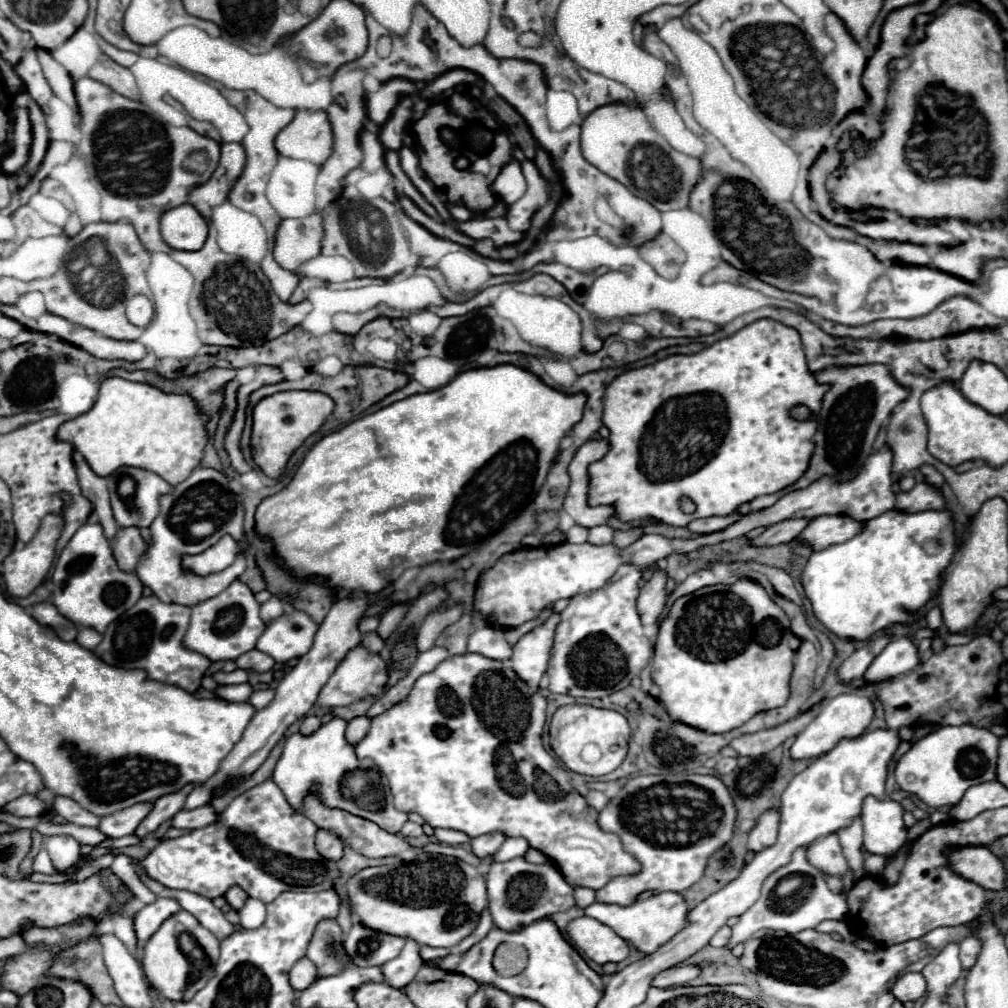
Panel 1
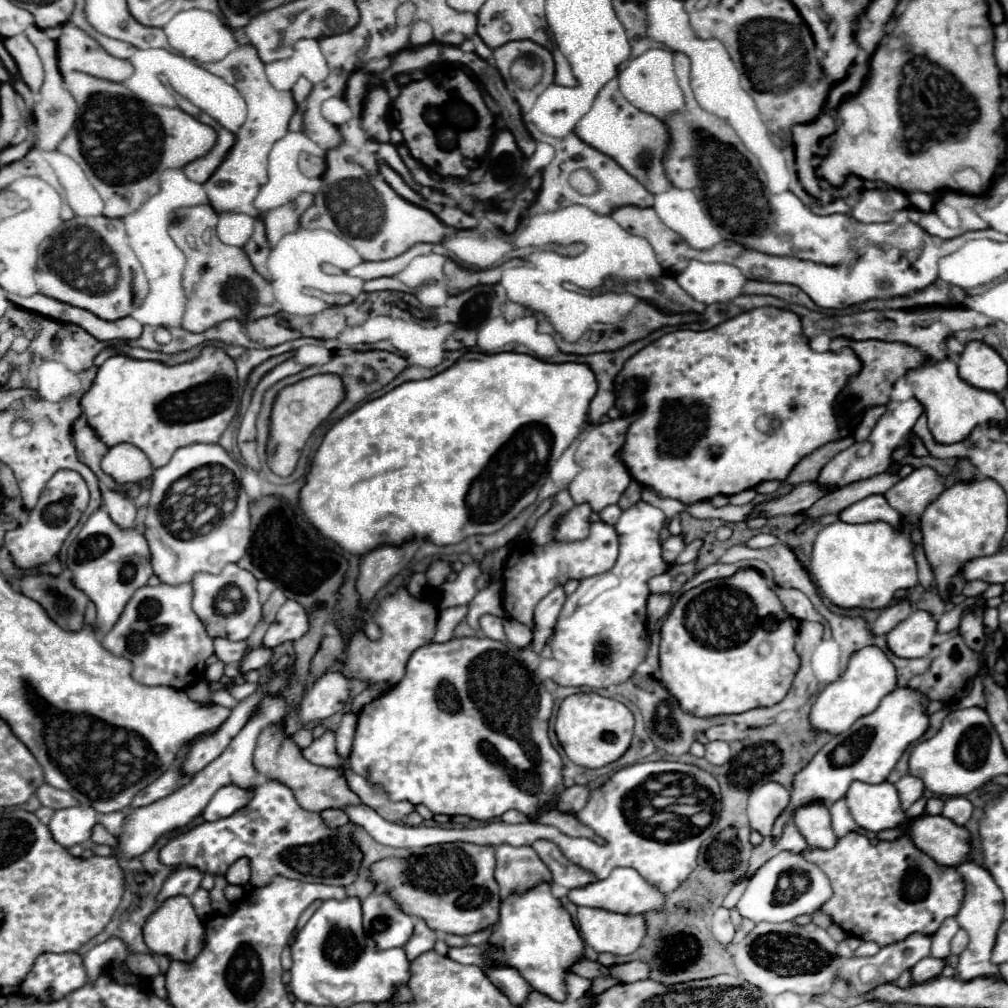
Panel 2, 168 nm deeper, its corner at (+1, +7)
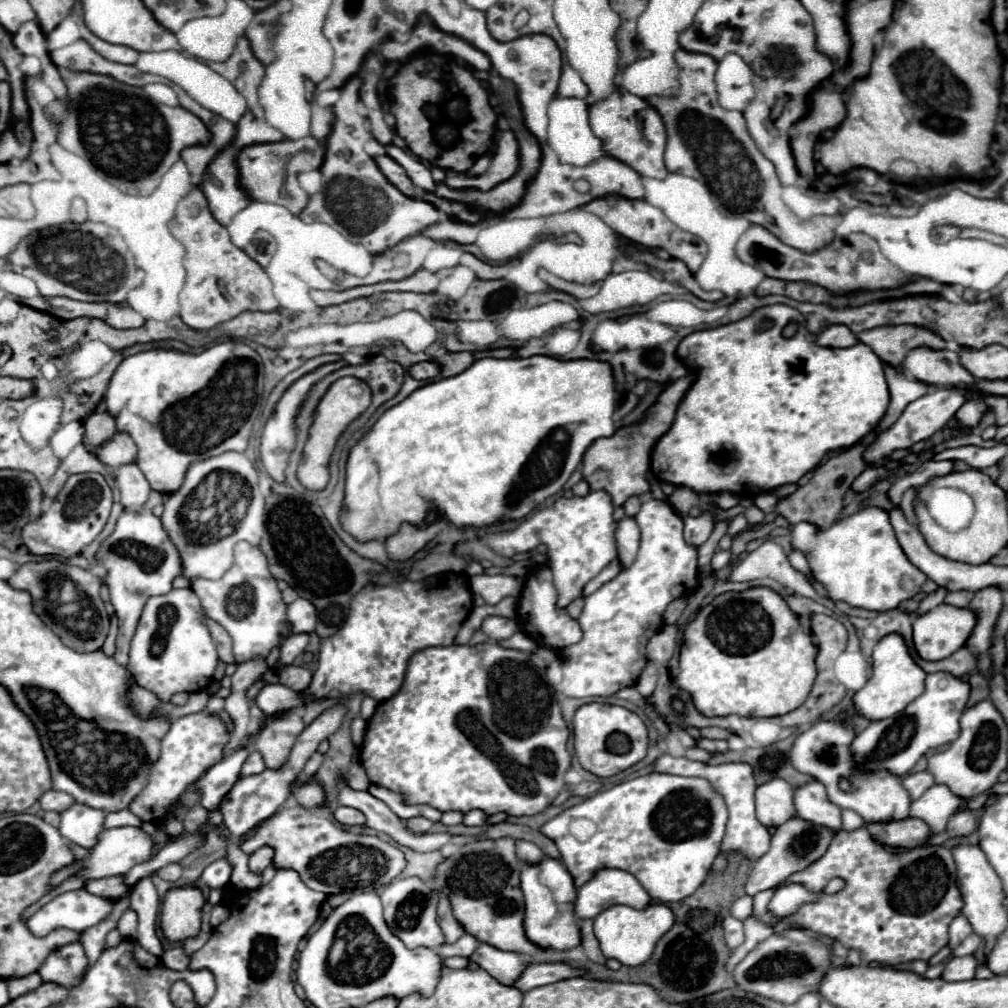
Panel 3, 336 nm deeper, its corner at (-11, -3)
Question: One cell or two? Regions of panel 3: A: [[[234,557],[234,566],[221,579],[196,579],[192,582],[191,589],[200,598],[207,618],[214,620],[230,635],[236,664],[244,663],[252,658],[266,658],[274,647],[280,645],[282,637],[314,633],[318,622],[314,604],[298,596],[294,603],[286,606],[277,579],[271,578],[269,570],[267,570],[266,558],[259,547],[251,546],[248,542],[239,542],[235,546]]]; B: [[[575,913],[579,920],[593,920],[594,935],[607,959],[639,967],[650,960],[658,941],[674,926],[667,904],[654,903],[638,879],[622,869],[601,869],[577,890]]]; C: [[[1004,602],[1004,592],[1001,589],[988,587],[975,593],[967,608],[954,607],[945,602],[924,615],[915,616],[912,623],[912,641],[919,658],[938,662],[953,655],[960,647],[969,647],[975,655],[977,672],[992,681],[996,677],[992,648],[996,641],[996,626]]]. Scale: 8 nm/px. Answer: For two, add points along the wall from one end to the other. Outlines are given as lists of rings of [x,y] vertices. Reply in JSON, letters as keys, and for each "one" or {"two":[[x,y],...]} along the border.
{"A":{"two":[[287,606],[285,623],[288,627],[289,635]]},"B":{"two":[[653,903],[640,909],[625,904],[614,904],[602,910],[593,920]]},"C":{"two":[[966,608],[974,616],[974,626],[966,637],[965,646]]}}

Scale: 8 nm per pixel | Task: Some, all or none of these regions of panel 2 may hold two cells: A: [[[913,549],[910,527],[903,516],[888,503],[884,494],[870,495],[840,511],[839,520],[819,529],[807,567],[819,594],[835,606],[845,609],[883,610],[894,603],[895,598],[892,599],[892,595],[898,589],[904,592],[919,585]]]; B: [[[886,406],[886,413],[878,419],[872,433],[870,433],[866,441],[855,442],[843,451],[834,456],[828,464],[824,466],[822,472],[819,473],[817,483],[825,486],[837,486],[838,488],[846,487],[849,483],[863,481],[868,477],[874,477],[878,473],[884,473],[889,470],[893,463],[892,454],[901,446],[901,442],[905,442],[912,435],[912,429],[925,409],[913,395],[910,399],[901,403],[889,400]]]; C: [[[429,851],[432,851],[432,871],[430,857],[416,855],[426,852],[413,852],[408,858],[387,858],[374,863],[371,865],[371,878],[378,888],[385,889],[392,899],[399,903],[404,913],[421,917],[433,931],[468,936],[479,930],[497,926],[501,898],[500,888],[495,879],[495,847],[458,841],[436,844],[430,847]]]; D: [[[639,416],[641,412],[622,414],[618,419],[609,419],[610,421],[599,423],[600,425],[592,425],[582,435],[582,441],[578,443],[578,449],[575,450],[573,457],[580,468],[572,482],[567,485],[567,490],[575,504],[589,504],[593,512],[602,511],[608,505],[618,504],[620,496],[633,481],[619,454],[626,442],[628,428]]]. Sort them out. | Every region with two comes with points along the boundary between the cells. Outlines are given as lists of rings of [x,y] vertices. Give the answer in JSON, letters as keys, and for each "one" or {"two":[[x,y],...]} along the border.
{"A":{"two":[[839,520],[841,519],[846,522],[883,520],[897,529],[903,520]]},"B":"one","C":"one","D":"one"}

